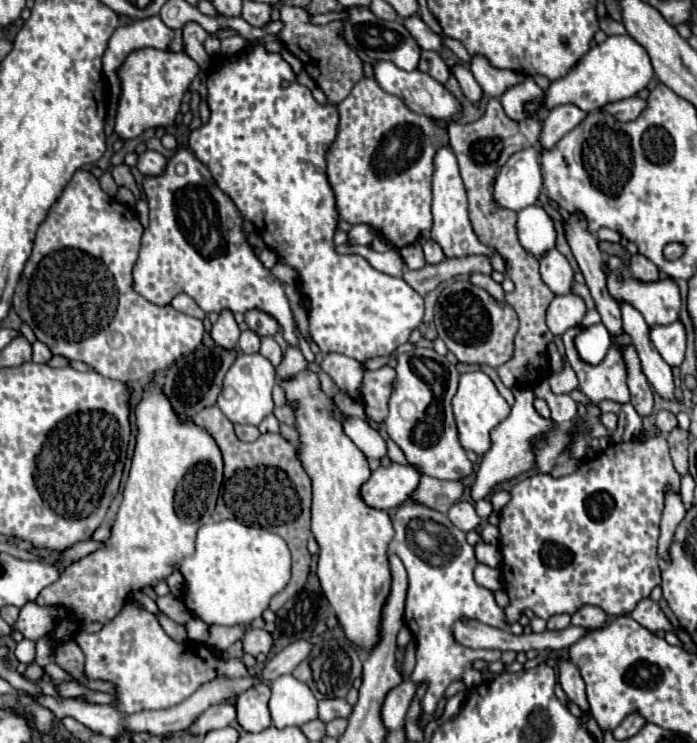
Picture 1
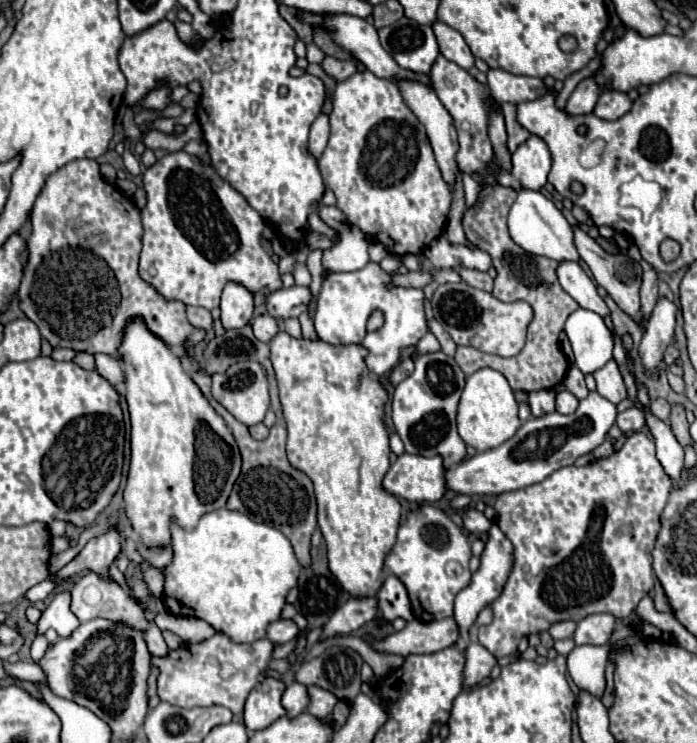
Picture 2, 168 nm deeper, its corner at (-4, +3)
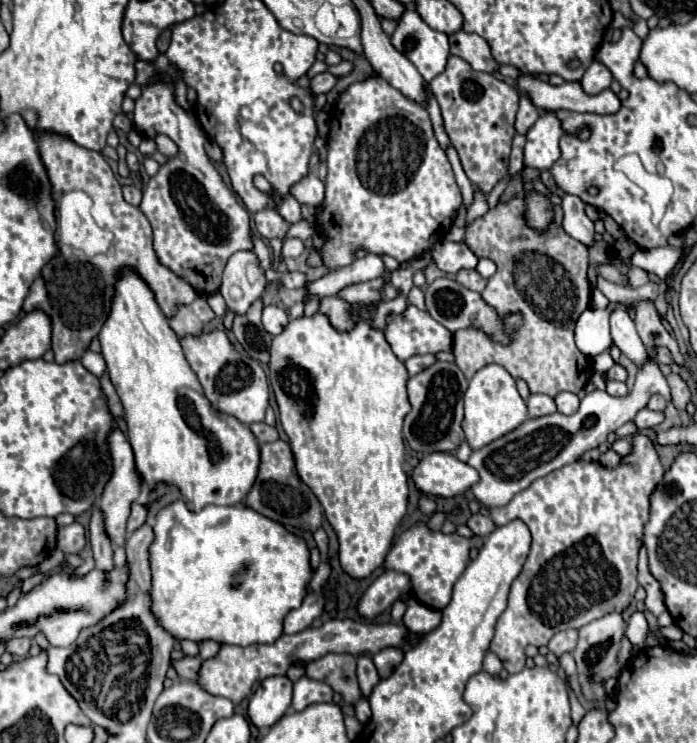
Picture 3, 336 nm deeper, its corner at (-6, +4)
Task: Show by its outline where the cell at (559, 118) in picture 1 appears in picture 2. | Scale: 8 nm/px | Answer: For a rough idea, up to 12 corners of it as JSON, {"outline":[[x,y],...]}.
{"outline":[[594,81],[578,83],[566,103],[568,115],[594,111],[600,89]]}

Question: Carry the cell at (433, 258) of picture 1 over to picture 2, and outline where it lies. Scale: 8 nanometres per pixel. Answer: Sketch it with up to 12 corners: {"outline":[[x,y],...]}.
{"outline":[[434,239],[424,255],[436,269],[490,271],[486,251]]}

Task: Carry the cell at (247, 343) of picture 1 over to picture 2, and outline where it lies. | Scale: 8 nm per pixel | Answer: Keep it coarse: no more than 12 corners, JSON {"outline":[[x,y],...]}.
{"outline":[[260,315],[252,321],[258,341],[268,343],[278,333],[272,317]]}

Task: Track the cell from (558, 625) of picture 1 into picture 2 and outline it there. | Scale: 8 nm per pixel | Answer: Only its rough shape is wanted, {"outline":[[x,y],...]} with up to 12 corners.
{"outline":[[558,621],[548,631],[552,639],[572,637],[574,621]]}

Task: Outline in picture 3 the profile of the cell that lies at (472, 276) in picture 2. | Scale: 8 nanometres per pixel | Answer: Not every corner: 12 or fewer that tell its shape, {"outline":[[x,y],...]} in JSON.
{"outline":[[460,270],[456,282],[474,292],[486,288],[476,270]]}

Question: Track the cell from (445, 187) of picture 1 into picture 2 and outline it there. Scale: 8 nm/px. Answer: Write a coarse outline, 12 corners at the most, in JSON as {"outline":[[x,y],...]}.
{"outline":[[398,83],[424,123],[442,179],[452,189],[460,167],[458,133],[446,107],[422,83]]}

